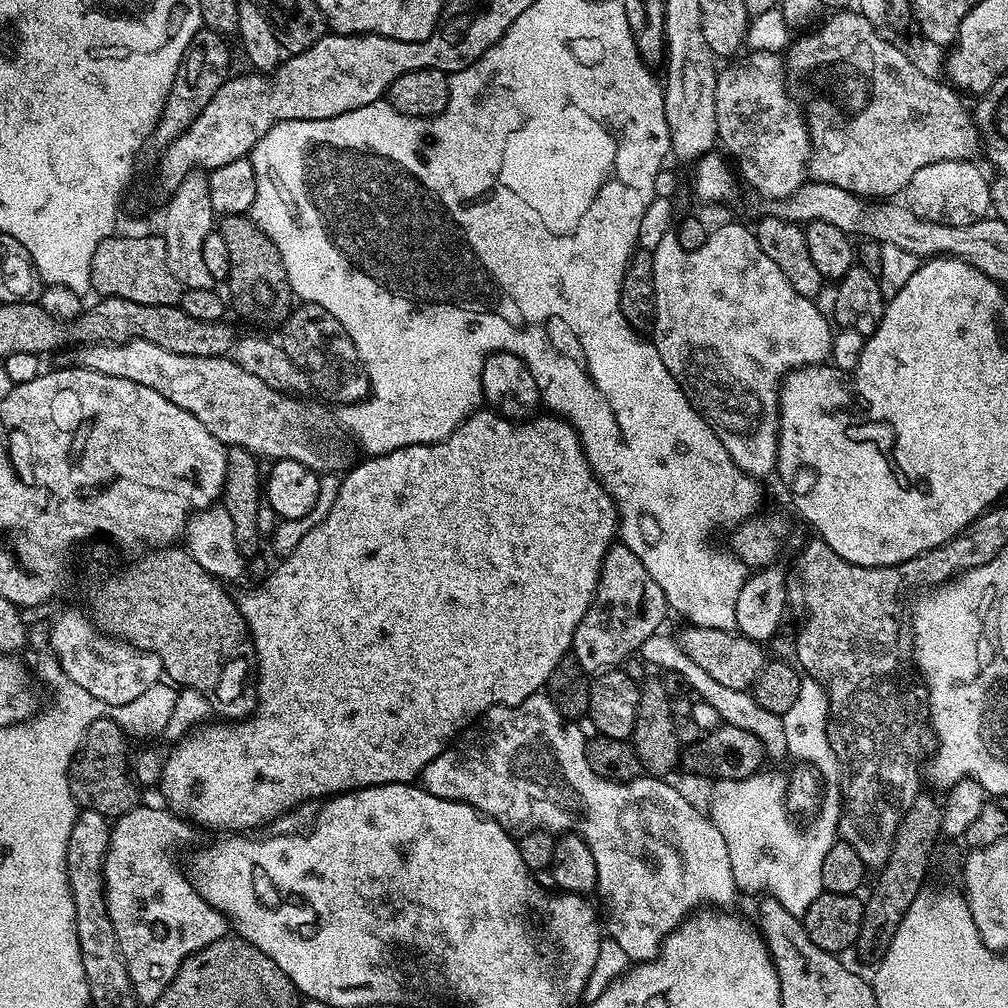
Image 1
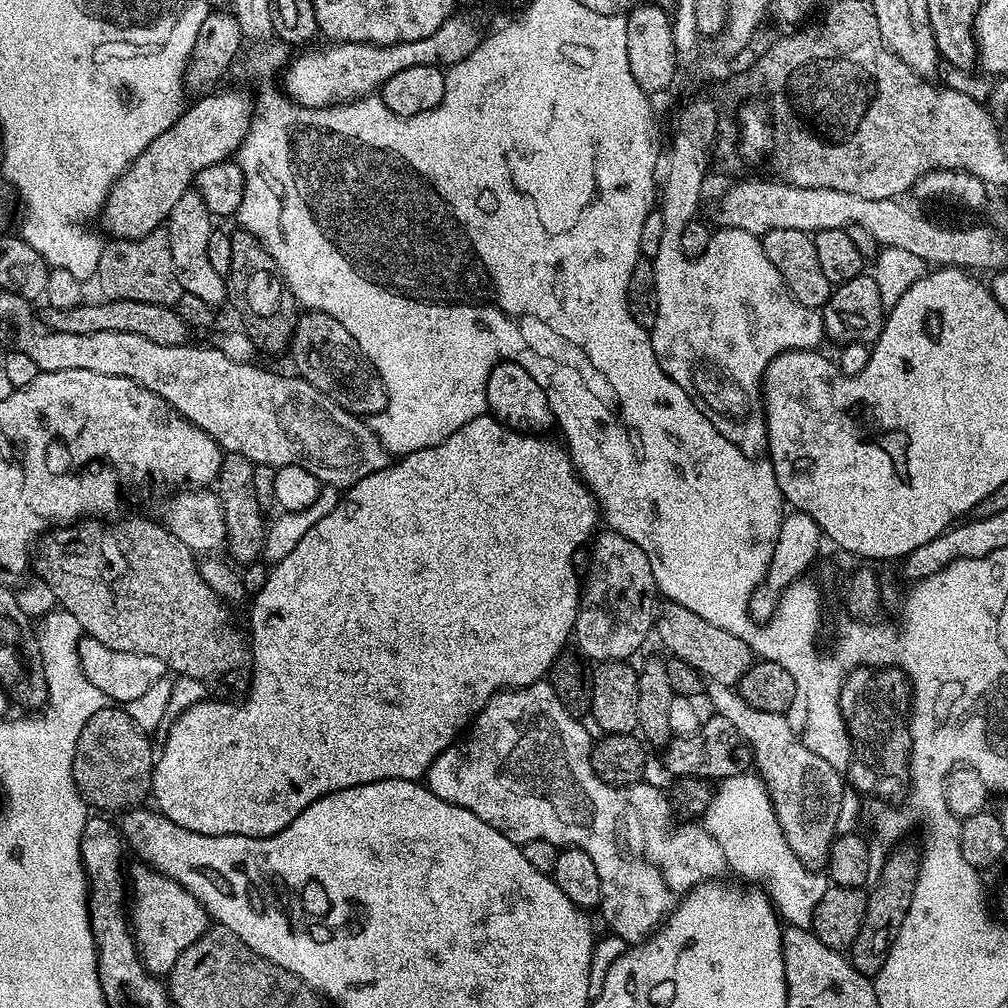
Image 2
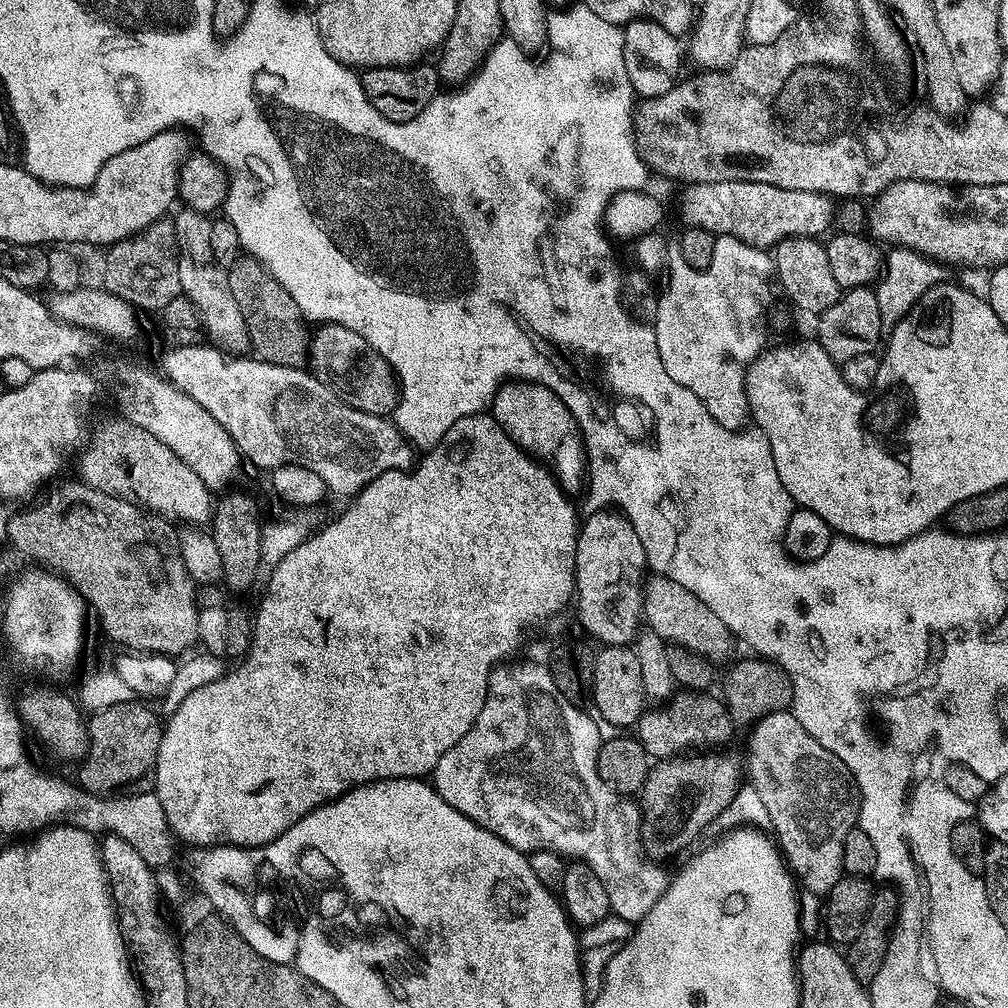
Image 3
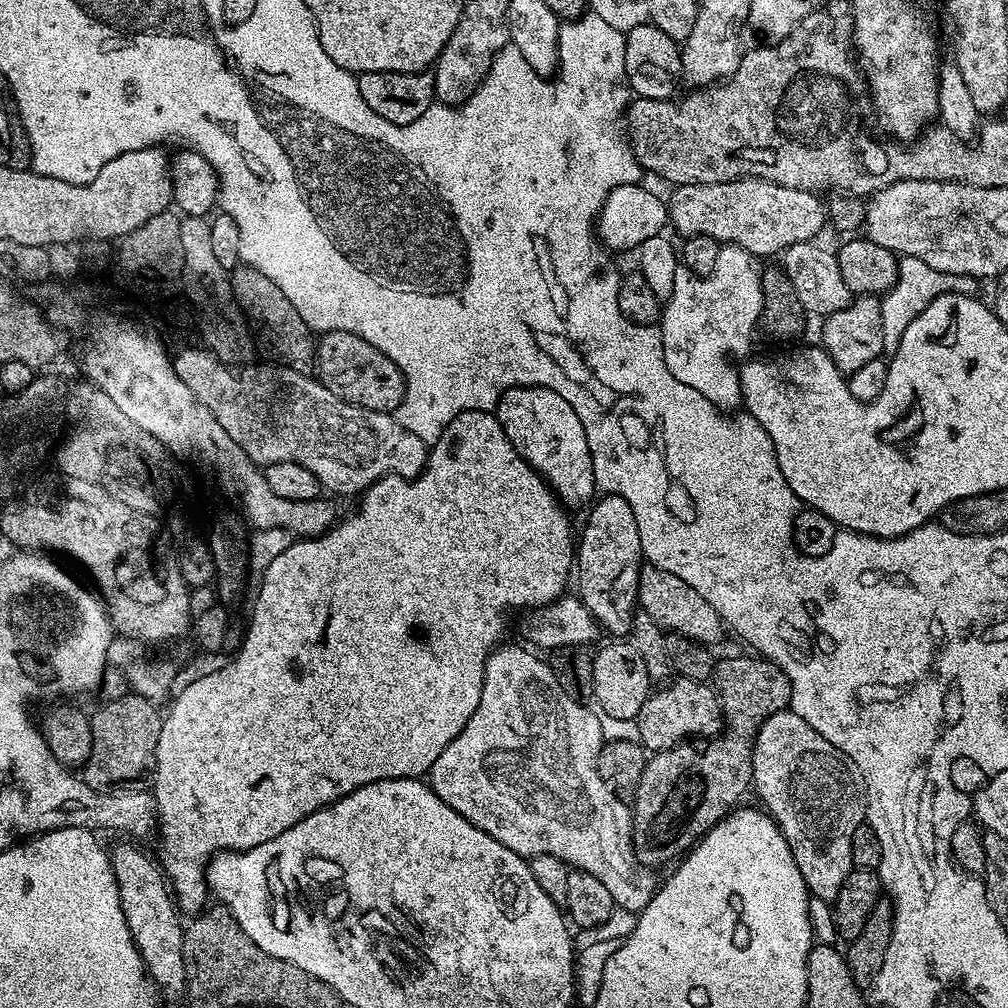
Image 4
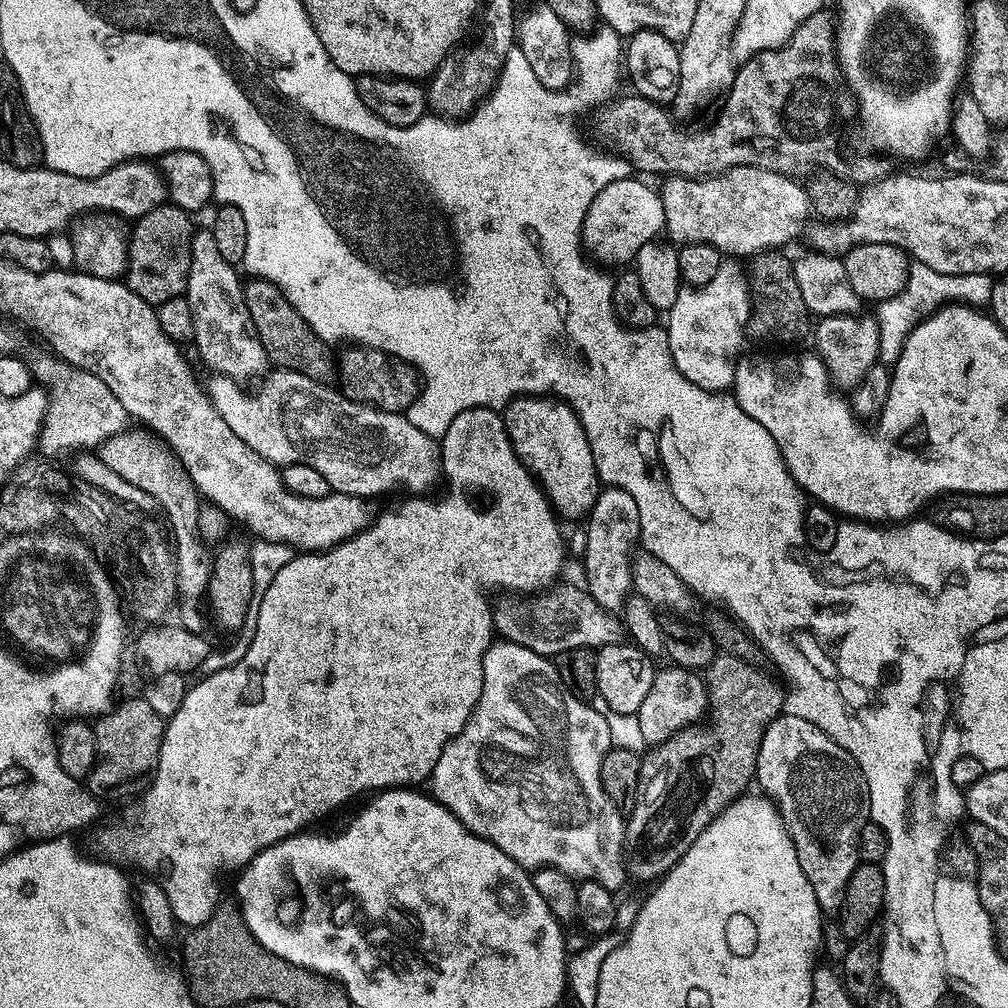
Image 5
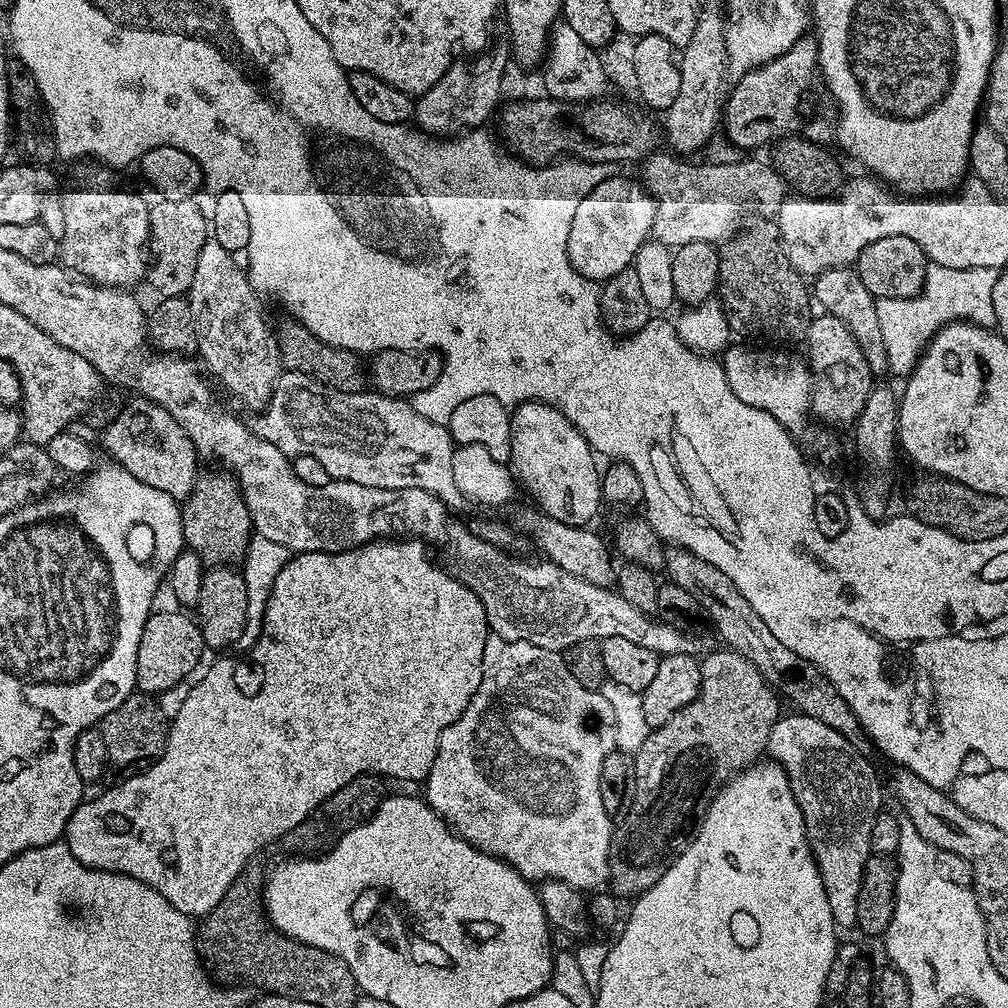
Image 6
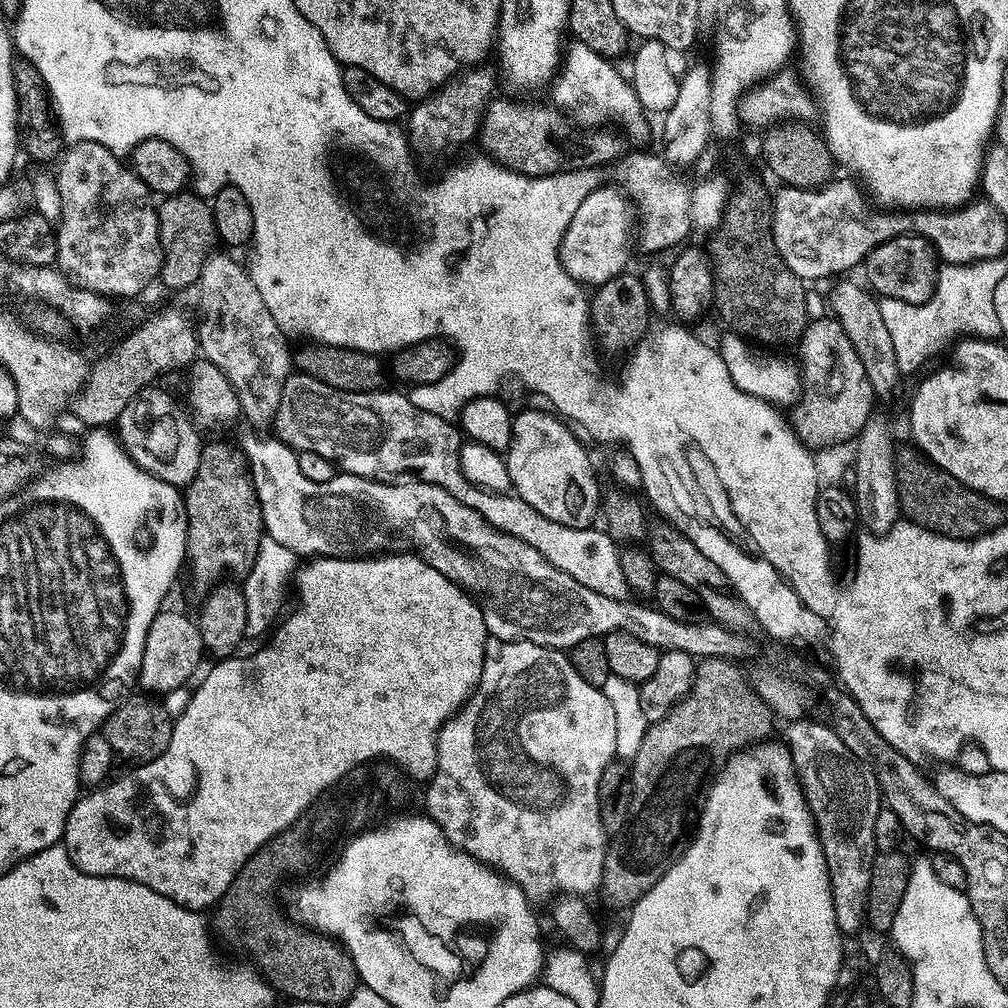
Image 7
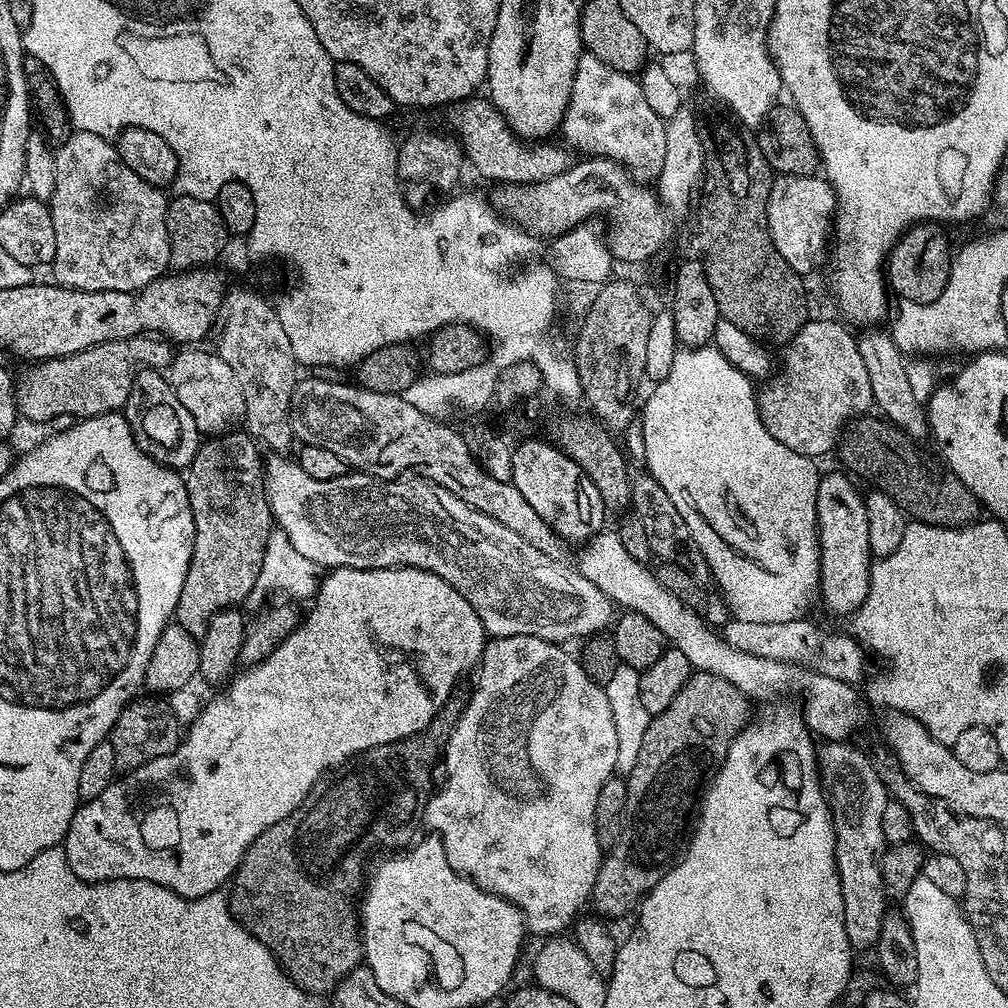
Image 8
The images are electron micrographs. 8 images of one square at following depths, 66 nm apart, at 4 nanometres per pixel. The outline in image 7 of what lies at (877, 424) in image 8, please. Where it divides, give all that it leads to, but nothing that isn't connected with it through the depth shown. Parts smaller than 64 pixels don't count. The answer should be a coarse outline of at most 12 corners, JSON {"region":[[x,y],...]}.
{"region":[[897,447],[903,519],[955,540],[1001,528],[1005,505],[919,448]]}

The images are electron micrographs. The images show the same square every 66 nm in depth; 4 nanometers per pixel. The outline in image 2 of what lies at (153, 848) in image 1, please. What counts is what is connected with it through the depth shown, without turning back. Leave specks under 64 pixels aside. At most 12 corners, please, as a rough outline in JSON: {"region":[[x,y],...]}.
{"region":[[136,862],[130,927],[144,969],[171,972],[210,927],[178,882]]}

